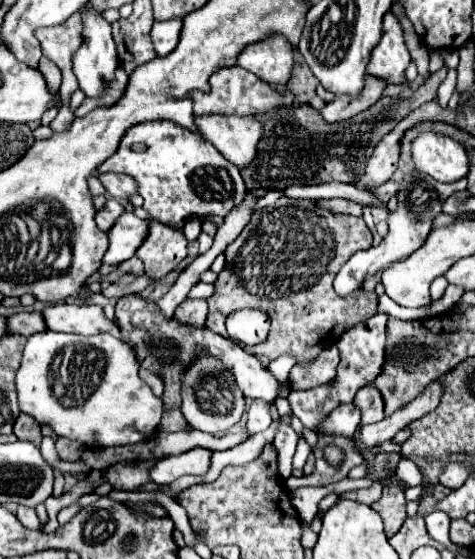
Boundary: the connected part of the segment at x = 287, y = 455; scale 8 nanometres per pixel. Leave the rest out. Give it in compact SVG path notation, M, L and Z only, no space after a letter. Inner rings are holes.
M270 404L270 414L272 414L272 420L278 422L278 430L274 436L274 446L278 450L278 470L282 472L282 478L288 480L292 476L292 456L300 436L294 432L290 424L280 424L280 414L276 412L274 404Z

